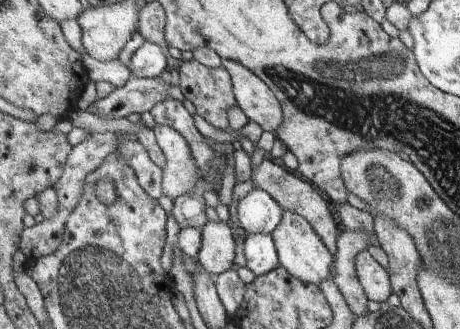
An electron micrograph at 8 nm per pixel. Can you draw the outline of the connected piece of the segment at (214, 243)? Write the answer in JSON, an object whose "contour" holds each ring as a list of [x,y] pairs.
{"contour":[[[224,221],[208,222],[202,229],[202,248],[194,256],[206,271],[224,273],[235,260],[235,241],[231,226]]]}

